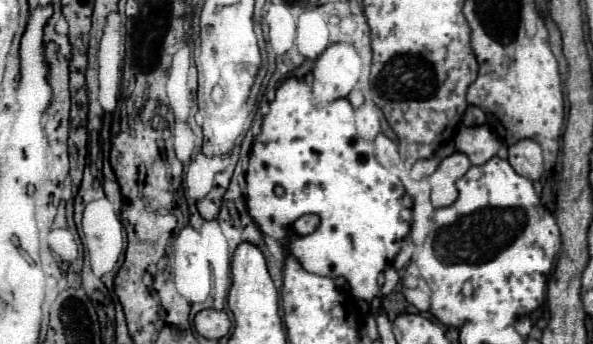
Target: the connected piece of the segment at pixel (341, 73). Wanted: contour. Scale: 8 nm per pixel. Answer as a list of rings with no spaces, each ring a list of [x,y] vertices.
[[[330,44],[314,62],[312,94],[318,106],[336,98],[346,98],[356,86],[362,70],[362,60],[352,44]]]

